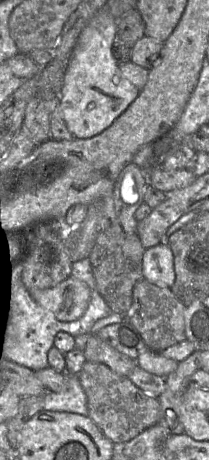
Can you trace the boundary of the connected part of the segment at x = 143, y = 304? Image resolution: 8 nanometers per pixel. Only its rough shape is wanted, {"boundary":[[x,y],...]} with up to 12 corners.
{"boundary":[[144,278],[127,318],[155,352],[186,340],[186,306]]}

